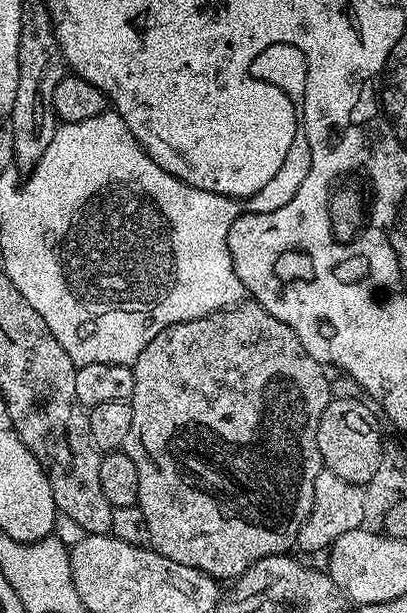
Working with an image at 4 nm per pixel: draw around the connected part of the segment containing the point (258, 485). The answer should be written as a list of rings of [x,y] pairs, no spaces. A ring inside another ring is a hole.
[[[246,304],[231,305],[229,309],[218,309],[200,319],[176,323],[160,331],[160,335],[156,335],[156,339],[152,339],[152,343],[140,351],[132,366],[134,386],[129,399],[132,431],[128,431],[124,446],[128,459],[136,463],[136,475],[140,475],[137,506],[144,511],[144,519],[148,519],[149,544],[160,555],[176,563],[184,563],[184,567],[207,573],[222,583],[233,582],[266,556],[289,554],[297,546],[300,527],[312,511],[316,475],[320,475],[324,468],[316,443],[316,431],[320,415],[324,415],[324,407],[328,407],[332,400],[332,381],[326,378],[327,370],[319,361],[312,359],[308,351],[304,351],[292,327],[288,327],[288,323],[280,323],[280,319],[264,311],[262,305]]]

